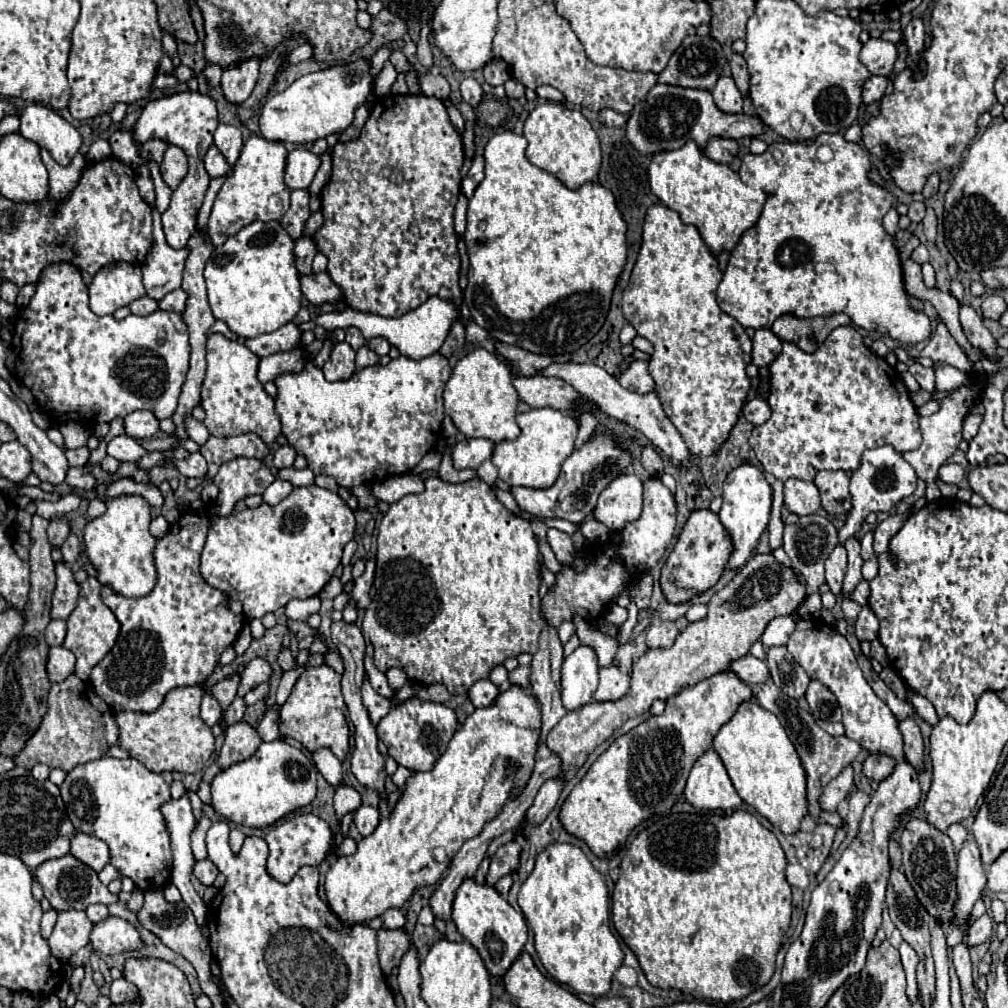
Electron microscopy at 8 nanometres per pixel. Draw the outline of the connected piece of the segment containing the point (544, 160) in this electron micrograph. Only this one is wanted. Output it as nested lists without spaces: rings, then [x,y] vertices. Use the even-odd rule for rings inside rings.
[[[542,101],[528,115],[524,123],[524,137],[528,139],[528,149],[526,149],[528,161],[554,175],[568,189],[578,189],[584,183],[598,179],[602,163],[600,141],[592,125],[580,111],[554,101]]]

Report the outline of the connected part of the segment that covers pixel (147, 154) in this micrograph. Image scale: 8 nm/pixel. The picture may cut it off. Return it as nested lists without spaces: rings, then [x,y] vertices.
[[[150,139],[150,141],[142,143],[142,147],[140,147],[140,157],[142,157],[142,159],[150,159],[150,161],[160,163],[162,157],[164,157],[166,147],[168,147],[166,141],[162,141],[162,139]]]

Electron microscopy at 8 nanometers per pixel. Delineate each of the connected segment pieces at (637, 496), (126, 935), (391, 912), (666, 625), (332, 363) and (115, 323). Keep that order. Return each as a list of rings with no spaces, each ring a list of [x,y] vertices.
[[[622,473],[600,493],[592,517],[610,531],[622,529],[626,521],[636,521],[642,513],[642,481],[634,473]]]
[[[108,917],[100,923],[94,923],[90,931],[90,945],[94,951],[104,955],[118,955],[128,949],[138,949],[140,935],[138,931],[120,917]]]
[[[388,909],[384,915],[382,915],[382,921],[384,921],[384,927],[386,929],[400,929],[404,927],[404,913],[401,909]]]
[[[656,621],[646,629],[646,633],[648,633],[648,637],[646,637],[648,649],[658,649],[658,647],[666,649],[666,647],[674,645],[674,639],[680,631],[676,629],[674,621]]]
[[[346,341],[334,343],[332,353],[330,353],[330,361],[324,363],[322,371],[326,373],[328,381],[340,381],[350,377],[350,373],[354,373],[356,363],[354,363],[354,349],[350,349],[350,345],[346,345]]]
[[[54,263],[42,271],[34,297],[20,311],[16,329],[16,377],[30,389],[44,413],[60,423],[80,421],[90,427],[96,423],[110,423],[114,417],[126,417],[136,409],[148,409],[156,419],[174,415],[190,359],[188,329],[182,325],[180,313],[158,309],[146,317],[130,313],[120,321],[114,317],[98,317],[88,307],[88,287],[80,277],[78,267],[70,263]]]

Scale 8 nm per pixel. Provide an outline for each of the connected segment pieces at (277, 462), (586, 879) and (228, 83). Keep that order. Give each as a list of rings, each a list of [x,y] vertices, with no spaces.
[[[282,445],[276,453],[274,453],[274,467],[282,469],[282,467],[292,467],[296,459],[296,451],[290,445]]]
[[[552,843],[536,859],[530,877],[522,883],[518,905],[528,927],[534,931],[536,953],[552,979],[568,985],[576,993],[602,997],[610,991],[612,975],[622,965],[624,953],[618,939],[610,931],[610,897],[605,879],[592,867],[588,857],[570,843]]]
[[[252,57],[246,63],[236,65],[234,69],[224,69],[220,85],[228,103],[240,105],[250,97],[258,79],[258,67],[260,67],[258,57]]]

